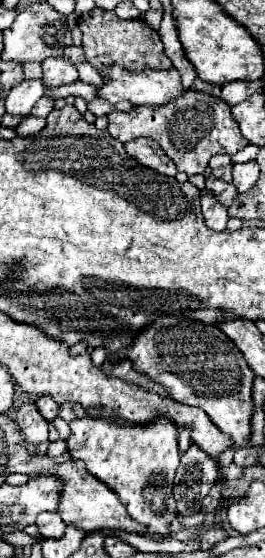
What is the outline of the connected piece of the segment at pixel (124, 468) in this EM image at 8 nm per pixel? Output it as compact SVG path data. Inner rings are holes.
M85 414L83 418L69 422L69 428L69 454L83 460L95 478L109 484L109 488L119 494L119 500L125 504L133 520L149 526L153 532L167 534L167 526L171 520L175 520L177 514L171 496L173 478L181 456L177 446L177 424L173 424L173 420L169 422L169 416L165 414L155 416L153 422L147 424L119 424Z

